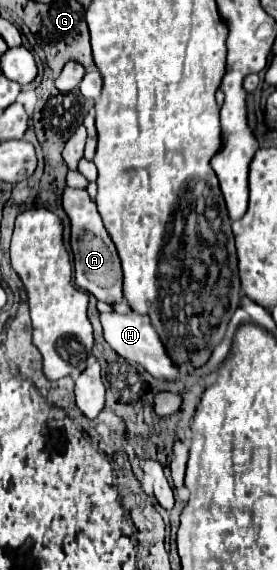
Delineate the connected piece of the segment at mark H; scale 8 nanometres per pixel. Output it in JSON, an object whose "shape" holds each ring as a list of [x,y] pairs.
{"shape":[[[116,311],[100,313],[100,323],[104,327],[104,339],[106,343],[124,359],[140,363],[150,375],[158,379],[170,379],[178,373],[176,367],[172,367],[172,361],[168,361],[168,355],[164,353],[164,345],[160,345],[158,333],[152,329],[152,323],[148,321],[148,315],[140,313],[126,313],[120,315]]]}

